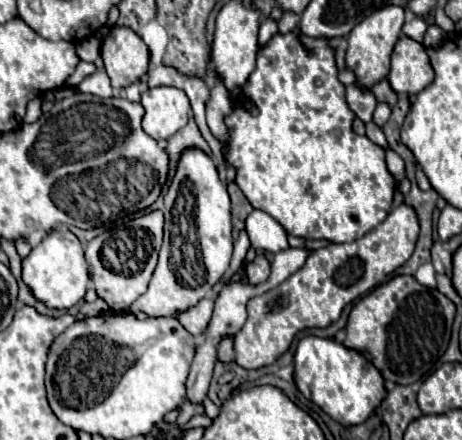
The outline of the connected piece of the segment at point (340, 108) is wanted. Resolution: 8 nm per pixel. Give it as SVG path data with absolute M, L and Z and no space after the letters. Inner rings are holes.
M296 32L274 34L266 46L258 48L256 70L240 90L258 108L258 114L250 114L242 98L232 114L224 118L230 134L226 162L236 168L236 184L256 210L270 214L292 236L328 242L362 238L386 218L392 206L394 180L386 170L384 150L352 130L356 114L346 102L346 88L338 80L338 66L328 38L310 38ZM314 78L322 80L322 88L314 86Z

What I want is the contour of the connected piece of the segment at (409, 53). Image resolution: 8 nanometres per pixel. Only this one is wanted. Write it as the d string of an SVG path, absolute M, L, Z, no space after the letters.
M402 36L392 52L392 66L388 82L396 94L414 96L422 92L434 80L426 48L406 36Z

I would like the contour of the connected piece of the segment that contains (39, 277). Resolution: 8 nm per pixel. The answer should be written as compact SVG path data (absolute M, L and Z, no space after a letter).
M62 228L58 232L48 234L32 252L22 260L22 280L32 290L34 298L46 304L48 308L68 310L76 306L84 294L88 284L88 264L84 260L84 250L78 238L68 230Z

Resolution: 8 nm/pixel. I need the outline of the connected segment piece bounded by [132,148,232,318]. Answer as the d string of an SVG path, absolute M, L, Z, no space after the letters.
M196 148L182 154L178 172L164 196L164 206L166 226L158 266L146 294L132 306L132 310L140 310L150 318L178 318L196 306L206 292L224 278L232 258L230 198L210 156Z

